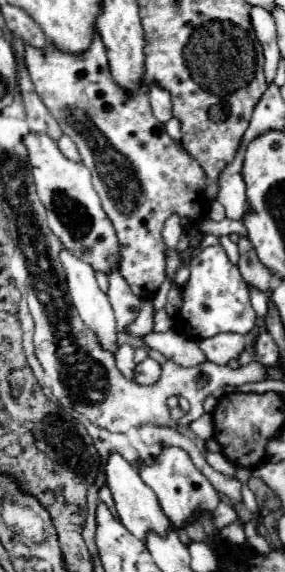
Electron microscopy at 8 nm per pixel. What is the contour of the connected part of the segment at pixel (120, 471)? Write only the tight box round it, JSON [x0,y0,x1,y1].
[105,453,169,541]

